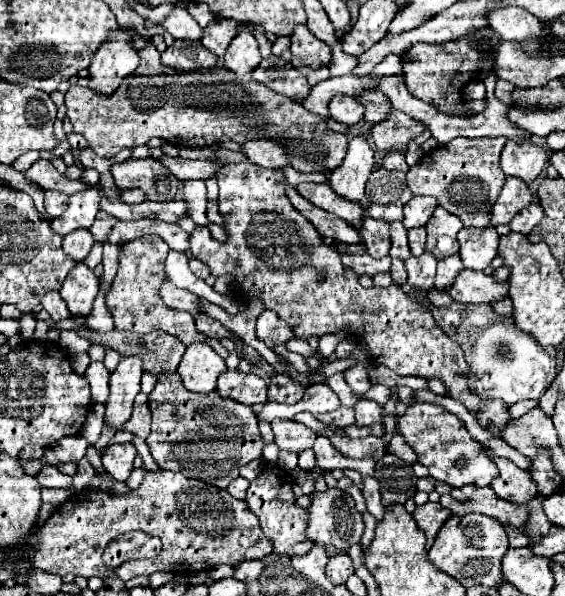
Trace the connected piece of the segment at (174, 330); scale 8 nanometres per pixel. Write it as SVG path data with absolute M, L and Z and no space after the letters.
M136 238L132 242L126 242L124 246L120 246L120 268L118 274L112 282L112 288L106 296L106 304L112 312L114 318L114 326L116 330L134 330L134 332L152 332L152 330L162 330L168 332L176 338L180 338L180 342L184 346L190 346L192 342L206 342L210 344L222 358L228 356L228 350L216 340L216 338L206 338L204 334L200 334L194 326L194 316L182 310L174 310L168 308L162 298L160 298L160 284L166 272L164 272L164 260L168 256L168 244L164 240L144 240L144 238Z

